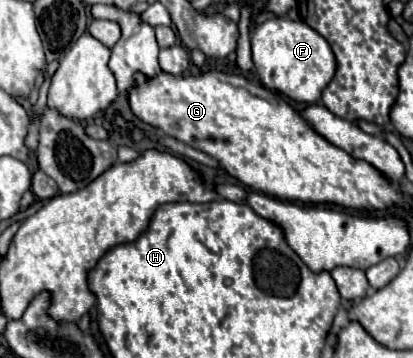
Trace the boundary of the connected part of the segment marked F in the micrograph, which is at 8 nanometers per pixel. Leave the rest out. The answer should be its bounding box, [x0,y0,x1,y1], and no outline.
[251,18,335,104]

